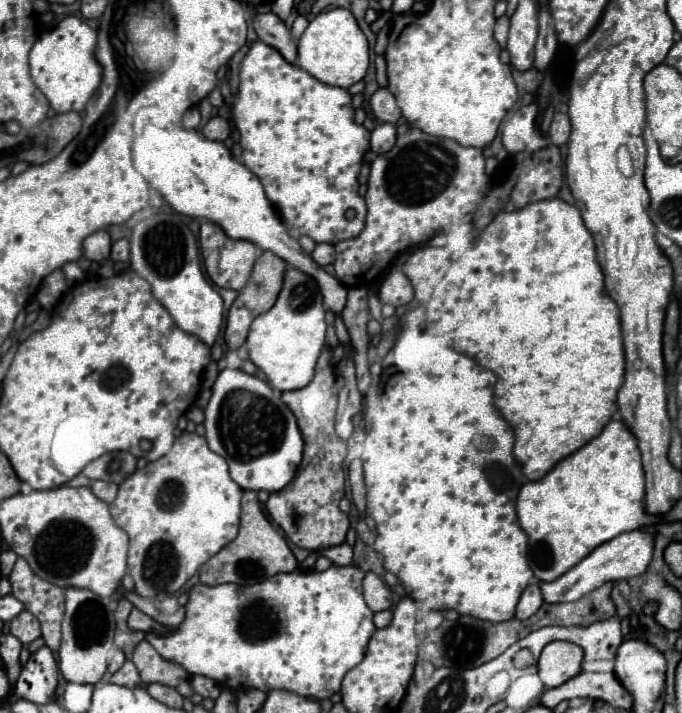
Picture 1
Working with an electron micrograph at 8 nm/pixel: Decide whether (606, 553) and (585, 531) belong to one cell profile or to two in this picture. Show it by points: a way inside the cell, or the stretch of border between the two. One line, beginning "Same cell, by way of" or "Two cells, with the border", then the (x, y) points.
Two cells, with the border (555, 579), (561, 577), (576, 563), (579, 563), (586, 555), (589, 555), (596, 549), (598, 545), (628, 531), (648, 530)

